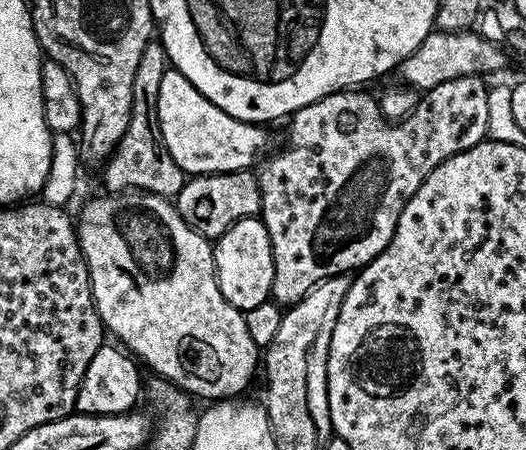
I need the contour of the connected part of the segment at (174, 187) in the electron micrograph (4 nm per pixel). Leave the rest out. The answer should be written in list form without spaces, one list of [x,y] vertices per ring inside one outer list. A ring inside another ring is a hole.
[[[150,40],[147,48],[143,48],[143,56],[139,60],[139,68],[135,72],[133,85],[133,107],[129,113],[127,132],[119,140],[104,163],[105,190],[111,194],[140,192],[142,194],[158,194],[161,198],[176,199],[183,188],[187,177],[185,171],[175,164],[167,144],[163,140],[163,132],[159,124],[159,84],[163,84],[163,76],[167,69],[165,49],[160,41]]]

